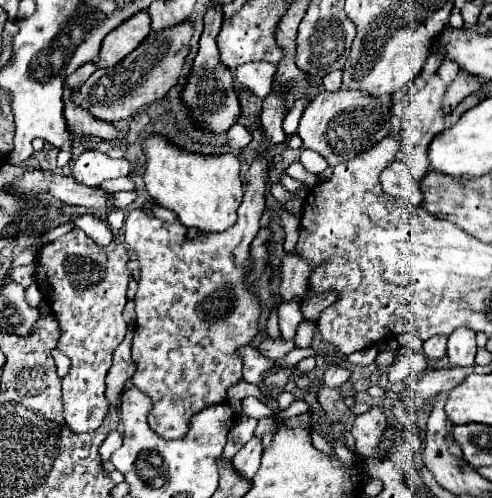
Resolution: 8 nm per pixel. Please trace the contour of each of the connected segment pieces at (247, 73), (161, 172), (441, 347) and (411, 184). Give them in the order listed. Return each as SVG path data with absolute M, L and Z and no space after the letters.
M247 62L241 64L235 72L235 82L243 88L251 90L255 96L265 98L273 90L273 78L275 78L277 66L271 62Z
M151 136L145 140L143 150L147 154L147 168L143 176L147 192L161 208L175 212L183 226L195 228L203 234L215 234L237 222L237 208L243 200L243 186L239 180L239 160L233 154L187 154L177 146L171 146L161 136Z
M433 336L423 342L423 352L429 360L439 360L445 356L445 346L447 346L445 336Z
M395 160L381 172L381 186L387 194L407 200L411 206L421 206L423 194L419 184L413 180L409 168L405 168L403 162Z

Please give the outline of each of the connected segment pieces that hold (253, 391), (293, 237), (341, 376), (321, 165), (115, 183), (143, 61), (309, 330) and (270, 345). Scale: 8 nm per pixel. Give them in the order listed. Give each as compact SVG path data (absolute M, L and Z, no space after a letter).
M244 379L241 380L241 382L231 386L227 392L227 398L229 400L242 400L247 396L254 396L259 400L263 398L259 388L253 384L245 382Z
M279 204L279 214L281 214L283 228L285 228L285 252L295 254L295 244L297 244L297 238L299 238L299 218L287 214L283 204Z
M333 364L333 366L325 372L323 382L325 382L325 386L329 386L329 388L339 388L339 386L345 384L349 378L351 378L351 372L349 372L347 368Z
M303 150L303 152L301 152L301 164L303 164L309 172L313 172L313 174L321 174L321 172L329 166L327 160L323 160L321 154L311 152L311 150Z
M115 178L115 180L107 180L101 186L105 186L105 190L113 190L113 192L121 192L121 190L135 190L135 182L131 178Z
M191 22L169 30L151 32L149 38L145 38L145 42L113 70L99 68L89 76L87 84L83 84L79 90L73 90L73 102L103 122L119 122L131 118L143 106L161 100L177 84L177 78L185 64L185 56L189 54L191 36Z
M303 320L303 322L299 324L297 334L295 334L295 342L297 342L297 346L299 346L299 348L307 348L307 346L311 346L311 342L313 342L313 332L315 332L315 322L307 322L307 320Z
M277 338L277 340L263 340L261 344L259 344L259 352L265 356L265 358L269 358L269 360L279 360L279 358L283 358L285 354L289 354L291 350L295 350L297 346L295 346L295 342L293 340L283 340L283 338Z

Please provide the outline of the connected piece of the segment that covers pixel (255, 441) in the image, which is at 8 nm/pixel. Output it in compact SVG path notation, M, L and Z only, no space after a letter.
M251 438L247 444L243 444L243 448L235 454L233 458L233 466L239 474L243 474L245 478L253 478L255 472L259 470L259 462L261 462L261 454L263 454L263 444L261 438Z

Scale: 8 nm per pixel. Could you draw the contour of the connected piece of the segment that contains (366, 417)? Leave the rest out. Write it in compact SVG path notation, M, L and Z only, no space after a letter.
M373 406L365 414L355 418L353 424L353 438L355 438L355 452L359 452L365 458L379 458L379 440L383 436L383 430L387 426L387 418L381 406Z

